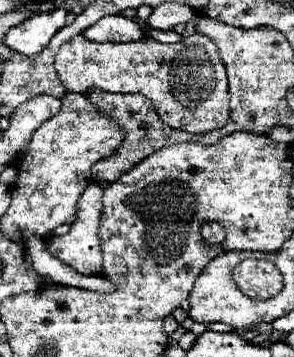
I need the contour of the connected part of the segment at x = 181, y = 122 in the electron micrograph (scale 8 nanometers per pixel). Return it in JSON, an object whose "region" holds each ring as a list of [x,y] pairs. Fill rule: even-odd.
{"region":[[[83,34],[71,38],[67,44],[61,46],[61,50],[55,56],[55,68],[63,82],[63,86],[69,92],[85,94],[91,88],[101,88],[107,92],[141,92],[147,98],[151,98],[159,118],[171,126],[181,128],[193,134],[209,132],[215,128],[221,128],[229,118],[229,94],[227,94],[227,74],[225,64],[219,58],[219,50],[215,42],[205,34],[191,34],[183,38],[177,44],[161,44],[153,38],[141,38],[137,42],[89,42]]]}

